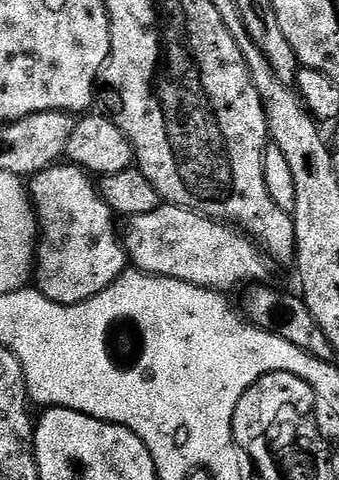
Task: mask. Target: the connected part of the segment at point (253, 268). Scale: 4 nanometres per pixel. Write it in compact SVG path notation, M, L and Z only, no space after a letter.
M162 204L155 212L128 219L123 226L123 241L128 261L138 271L154 278L174 278L208 290L230 292L246 284L270 281L270 259L258 243L232 225L197 214L185 206Z

